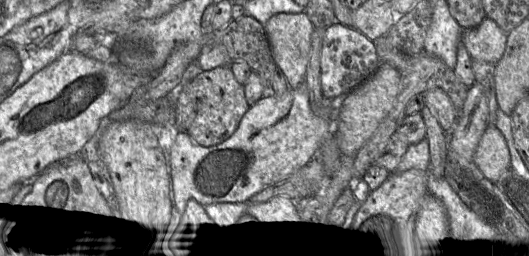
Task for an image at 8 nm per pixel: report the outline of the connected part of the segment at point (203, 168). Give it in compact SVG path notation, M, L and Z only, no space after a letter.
M304 81L304 84L290 88L283 95L259 99L249 107L235 132L220 144L203 147L187 133L178 132L171 149L171 200L181 213L186 211L187 203L191 199L204 205L248 202L266 187L286 180L307 165L331 129L331 121L313 112Z

